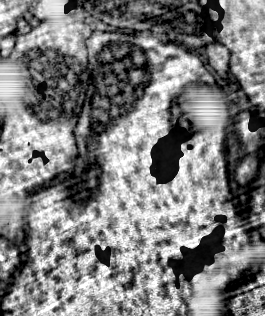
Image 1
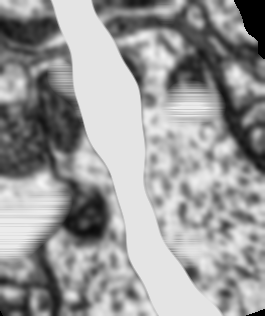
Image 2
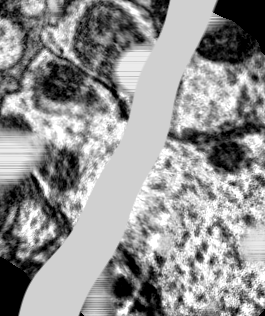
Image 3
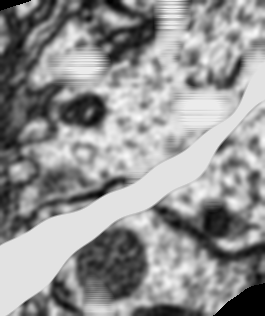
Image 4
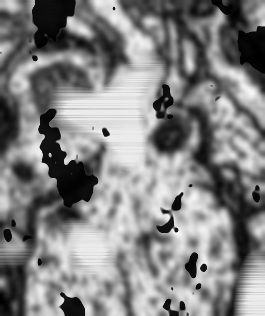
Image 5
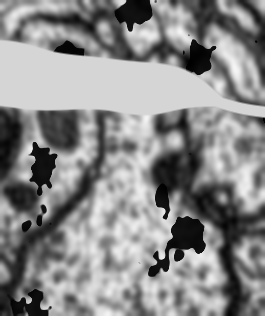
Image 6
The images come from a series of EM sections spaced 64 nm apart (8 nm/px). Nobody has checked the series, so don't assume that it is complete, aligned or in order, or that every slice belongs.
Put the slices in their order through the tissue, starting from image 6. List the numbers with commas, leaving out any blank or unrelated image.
6, 5, 4, 3, 2, 1

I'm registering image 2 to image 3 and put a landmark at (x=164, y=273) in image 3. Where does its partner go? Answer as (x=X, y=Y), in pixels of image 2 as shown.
(x=236, y=181)

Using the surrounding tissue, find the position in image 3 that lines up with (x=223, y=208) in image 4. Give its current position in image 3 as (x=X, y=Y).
(x=239, y=169)

